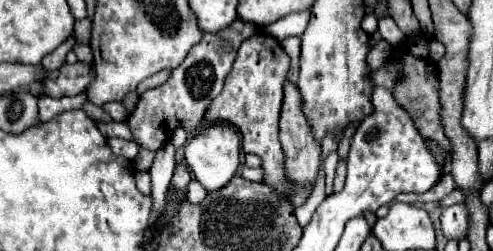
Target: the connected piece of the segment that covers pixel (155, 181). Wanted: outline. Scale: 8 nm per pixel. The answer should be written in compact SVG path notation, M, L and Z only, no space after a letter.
M168 140L168 144L164 144L164 148L160 152L154 154L154 162L152 168L148 170L152 176L152 220L156 220L162 210L164 210L164 196L174 172L174 144Z

